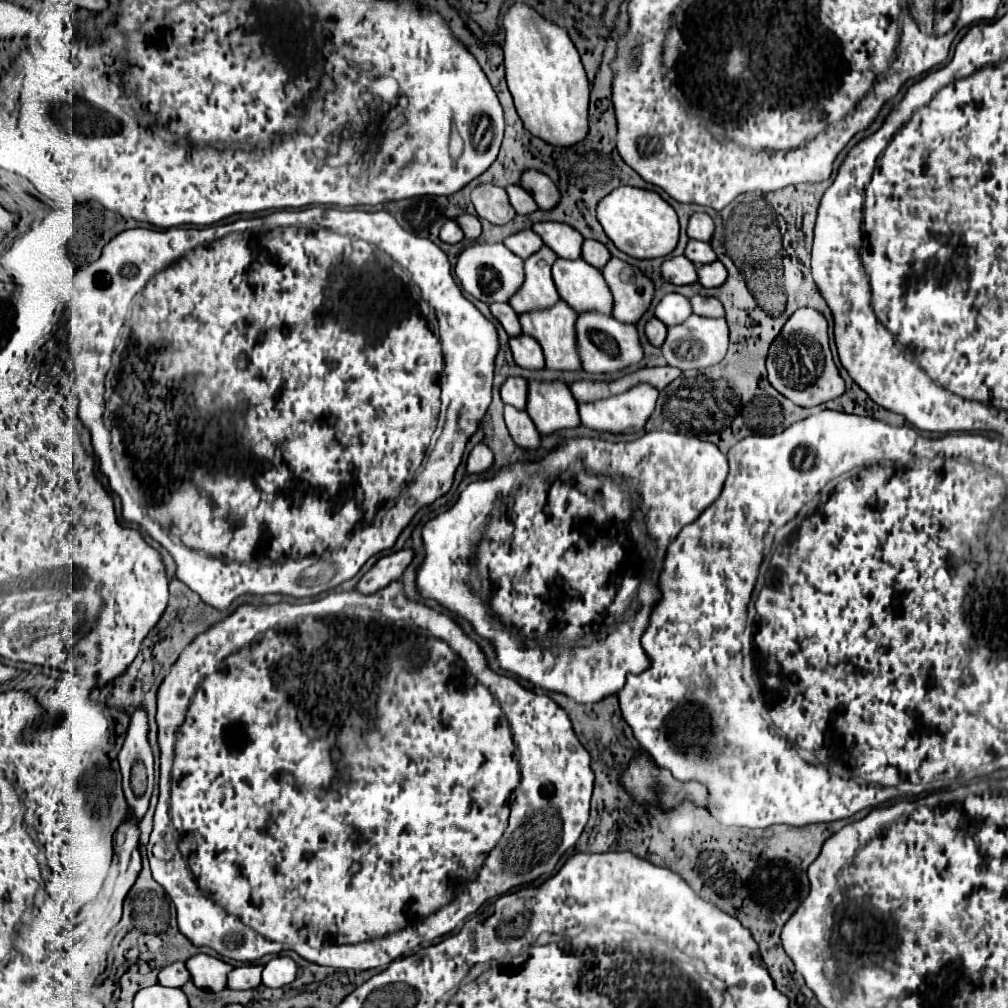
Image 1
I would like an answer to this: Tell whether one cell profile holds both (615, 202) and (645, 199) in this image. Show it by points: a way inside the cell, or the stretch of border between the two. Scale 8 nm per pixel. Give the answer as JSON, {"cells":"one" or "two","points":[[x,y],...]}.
{"cells":"one","points":[[640,205]]}

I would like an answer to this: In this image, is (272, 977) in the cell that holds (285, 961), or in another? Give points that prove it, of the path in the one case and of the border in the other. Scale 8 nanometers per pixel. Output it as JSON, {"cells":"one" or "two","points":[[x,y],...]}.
{"cells":"one","points":[[277,971]]}

